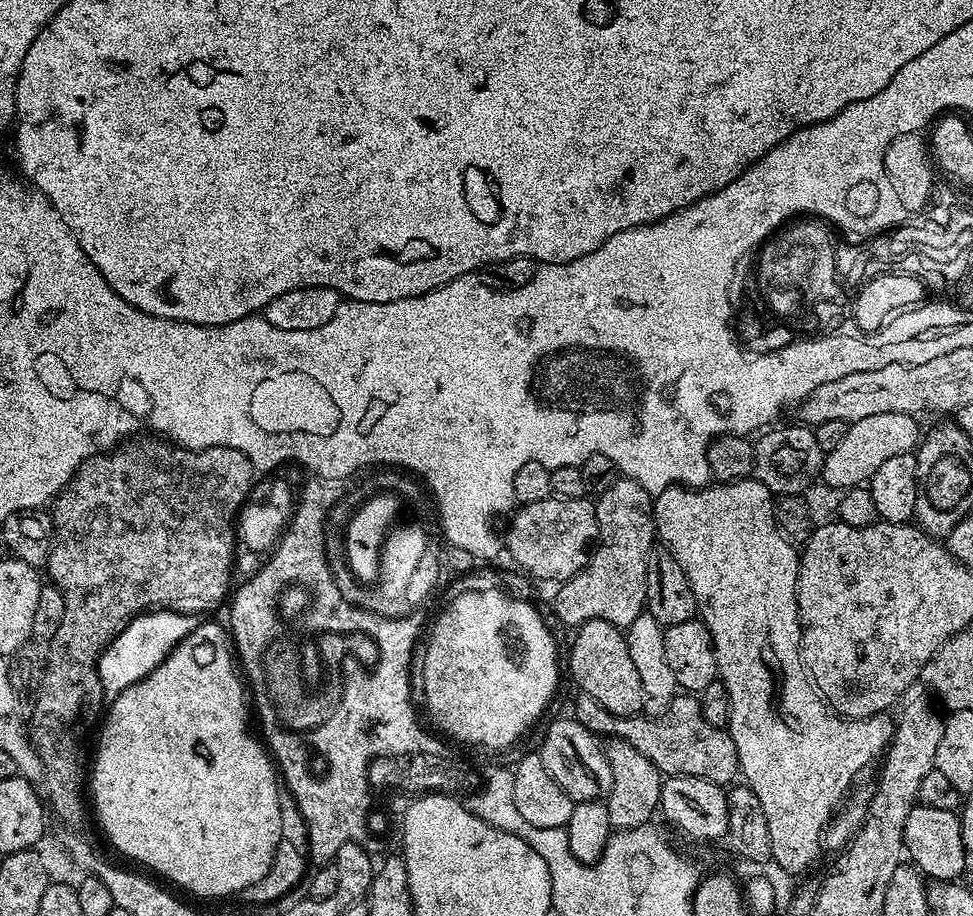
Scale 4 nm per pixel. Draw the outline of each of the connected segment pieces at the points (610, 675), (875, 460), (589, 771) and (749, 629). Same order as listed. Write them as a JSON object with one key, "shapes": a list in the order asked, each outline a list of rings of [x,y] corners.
{"shapes":[[[[591,620],[575,629],[576,637],[572,640],[572,649],[568,652],[568,668],[572,671],[572,680],[580,687],[583,695],[594,698],[610,714],[615,716],[634,716],[643,713],[642,678],[630,659],[630,650],[621,629],[610,622]]],[[[870,414],[870,418],[862,418],[848,426],[846,438],[835,450],[824,454],[822,480],[832,488],[847,490],[871,481],[872,475],[890,458],[897,454],[906,454],[920,444],[922,429],[916,425],[916,416],[910,414]]],[[[576,719],[556,720],[544,732],[544,741],[538,748],[538,755],[550,770],[550,778],[566,790],[573,802],[582,800],[597,800],[607,797],[612,790],[612,775],[610,762],[606,758],[601,741],[595,732],[582,726]]],[[[745,478],[731,482],[712,482],[702,488],[673,486],[655,493],[652,517],[656,520],[656,534],[659,543],[661,545],[664,543],[668,547],[665,549],[678,562],[678,566],[682,566],[688,579],[688,588],[696,599],[699,619],[704,621],[706,630],[710,630],[712,635],[718,678],[723,682],[726,694],[730,698],[730,714],[726,731],[732,735],[734,748],[738,750],[739,775],[742,780],[744,776],[743,783],[752,789],[752,793],[762,806],[762,814],[766,814],[766,826],[770,829],[772,860],[782,871],[789,872],[792,876],[800,876],[819,858],[820,852],[822,853],[825,828],[831,823],[837,809],[844,804],[850,789],[857,783],[857,781],[855,782],[856,775],[866,771],[875,760],[877,763],[887,752],[888,743],[892,740],[894,731],[893,717],[885,711],[868,719],[851,720],[829,707],[825,697],[820,695],[815,683],[810,679],[801,656],[800,611],[796,605],[796,583],[800,573],[800,558],[794,545],[778,530],[774,493],[763,482],[755,478]]]]}

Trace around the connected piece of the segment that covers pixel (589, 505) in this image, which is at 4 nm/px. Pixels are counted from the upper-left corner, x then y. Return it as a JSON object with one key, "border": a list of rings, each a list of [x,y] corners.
{"border":[[[551,496],[519,507],[513,518],[506,548],[514,564],[528,576],[537,581],[561,584],[588,564],[590,547],[599,535],[596,506],[589,497],[562,499]]]}

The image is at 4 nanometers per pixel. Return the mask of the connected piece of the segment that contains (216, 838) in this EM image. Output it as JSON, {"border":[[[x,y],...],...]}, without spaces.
{"border":[[[202,622],[192,633],[182,638],[163,662],[150,671],[140,681],[122,690],[116,700],[107,705],[108,717],[100,728],[100,745],[96,748],[96,765],[90,768],[90,796],[96,799],[96,812],[100,815],[100,824],[108,835],[108,840],[124,856],[161,872],[168,880],[173,880],[180,888],[188,892],[197,892],[200,896],[232,896],[242,893],[247,887],[253,887],[274,858],[275,848],[280,842],[276,835],[276,792],[272,789],[272,778],[278,774],[266,751],[248,733],[248,708],[244,705],[244,688],[241,673],[234,663],[234,652],[230,647],[230,636],[225,628],[213,623]]]}

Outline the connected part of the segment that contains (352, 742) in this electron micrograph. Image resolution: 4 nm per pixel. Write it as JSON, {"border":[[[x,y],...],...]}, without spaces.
{"border":[[[359,665],[352,668],[352,676],[345,676],[344,681],[348,686],[338,702],[338,710],[310,732],[313,746],[324,755],[329,766],[324,781],[320,788],[296,788],[293,794],[307,826],[309,859],[318,866],[335,859],[346,842],[364,844],[371,837],[367,818],[374,806],[374,794],[368,782],[368,770],[373,760],[445,755],[445,741],[439,735],[431,736],[420,725],[412,705],[414,688],[412,684],[404,688],[404,676],[375,676]]]}

